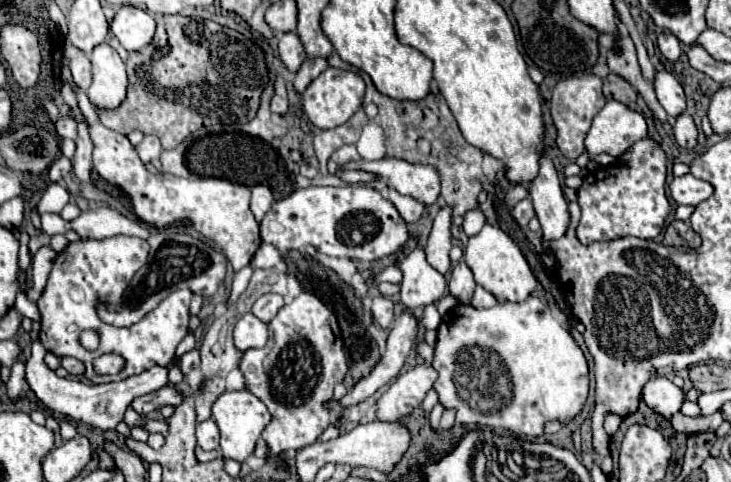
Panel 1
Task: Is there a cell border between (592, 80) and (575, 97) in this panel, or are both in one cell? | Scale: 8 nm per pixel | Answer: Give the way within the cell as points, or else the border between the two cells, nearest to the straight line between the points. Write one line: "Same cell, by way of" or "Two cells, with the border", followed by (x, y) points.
Same cell, by way of (585, 90)

